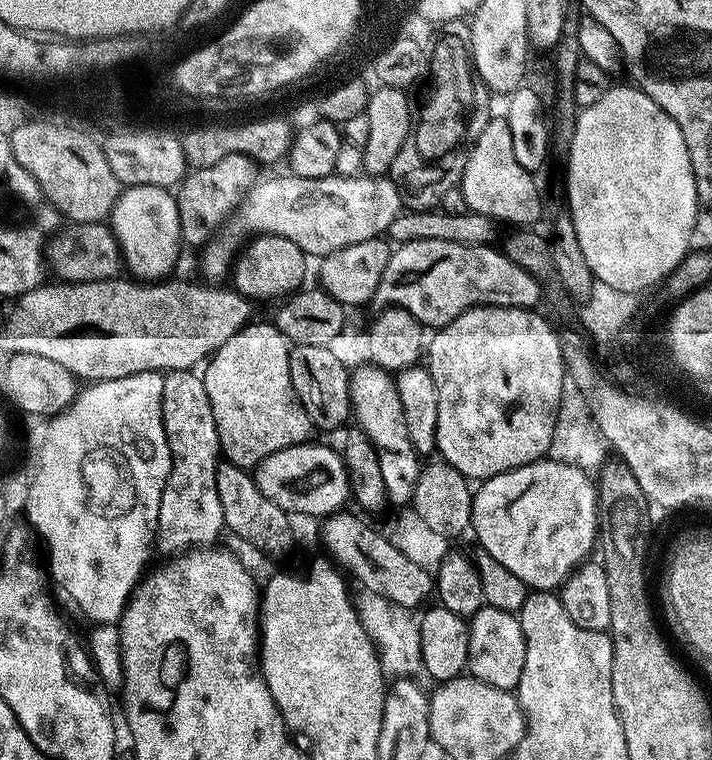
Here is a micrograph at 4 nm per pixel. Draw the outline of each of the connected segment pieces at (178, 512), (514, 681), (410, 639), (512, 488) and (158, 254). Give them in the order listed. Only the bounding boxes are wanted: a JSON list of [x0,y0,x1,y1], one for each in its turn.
[[156,370,225,550],[467,607,526,692],[354,590,424,678],[470,458,597,590],[110,184,182,282]]

